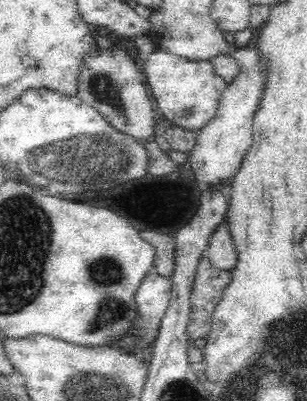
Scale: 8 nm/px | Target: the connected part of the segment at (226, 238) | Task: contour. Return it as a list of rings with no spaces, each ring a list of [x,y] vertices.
[[[224,222],[210,235],[208,247],[203,252],[210,263],[219,270],[232,271],[236,265],[236,246],[233,242],[229,229]]]

